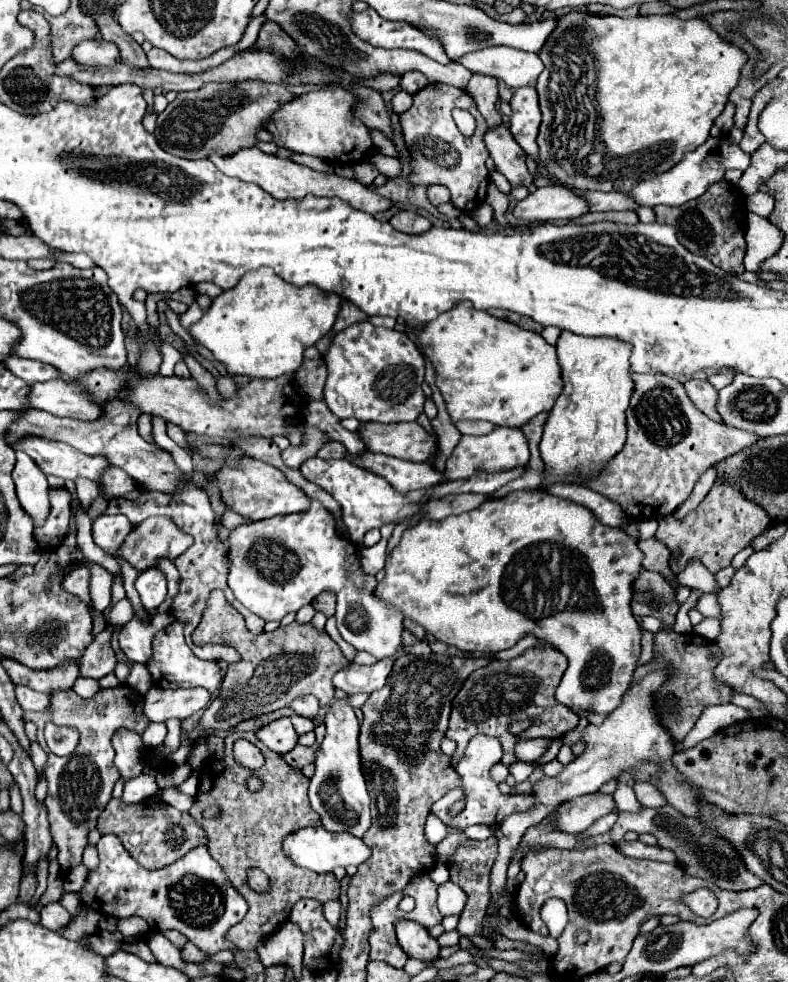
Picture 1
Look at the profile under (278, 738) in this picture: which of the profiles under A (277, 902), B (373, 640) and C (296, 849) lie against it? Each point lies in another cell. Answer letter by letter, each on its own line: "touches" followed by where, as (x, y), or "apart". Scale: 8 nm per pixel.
A: touches (267, 746)
B: apart
C: apart

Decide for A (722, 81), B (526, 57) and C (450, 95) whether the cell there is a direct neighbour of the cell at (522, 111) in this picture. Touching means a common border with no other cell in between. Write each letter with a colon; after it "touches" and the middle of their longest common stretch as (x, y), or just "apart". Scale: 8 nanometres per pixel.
A: touches (539, 125)
B: touches (524, 86)
C: apart

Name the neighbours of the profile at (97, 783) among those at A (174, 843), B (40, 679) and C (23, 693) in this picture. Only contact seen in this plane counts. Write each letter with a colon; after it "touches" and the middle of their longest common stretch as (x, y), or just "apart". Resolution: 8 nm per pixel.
A: touches (101, 813)
B: touches (61, 690)
C: touches (41, 710)

